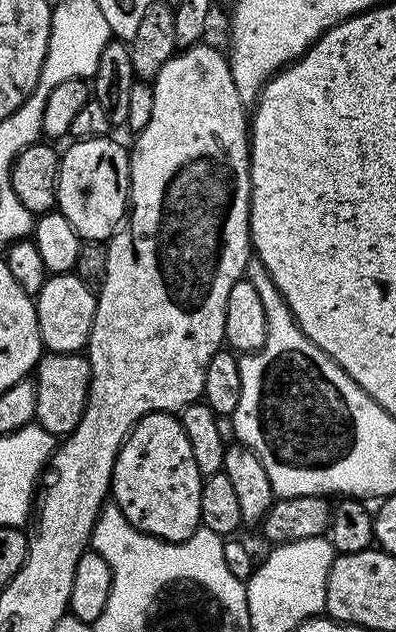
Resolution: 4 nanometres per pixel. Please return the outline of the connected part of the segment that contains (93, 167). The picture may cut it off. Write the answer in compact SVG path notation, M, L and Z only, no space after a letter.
M113 137L84 138L71 141L70 147L60 154L58 164L58 200L57 209L76 228L78 237L86 242L105 243L119 229L118 221L125 219L128 214L130 201L130 155L127 147L113 142Z

